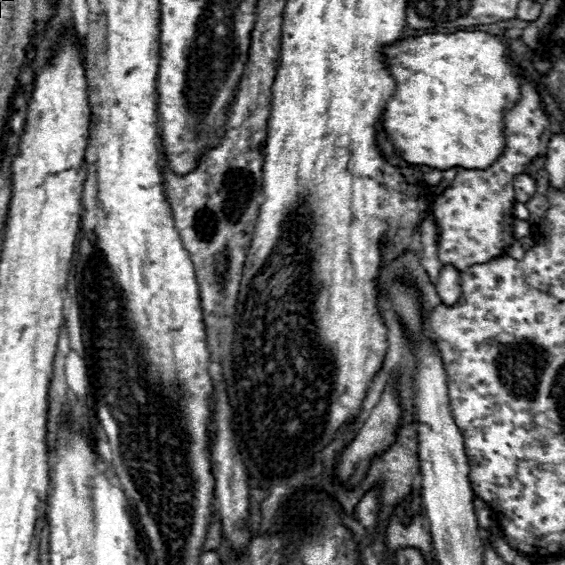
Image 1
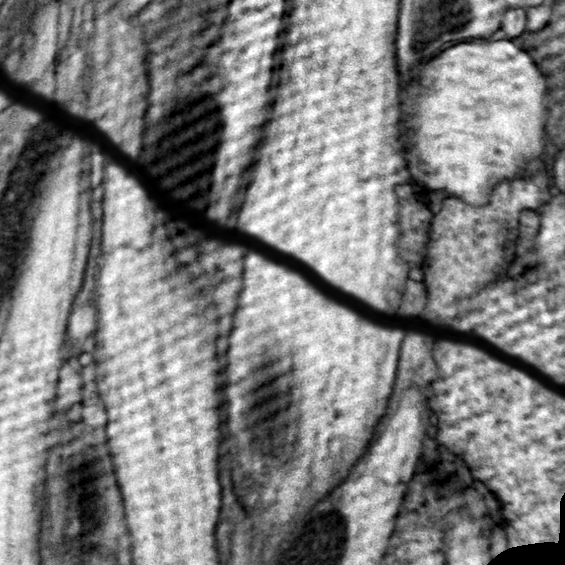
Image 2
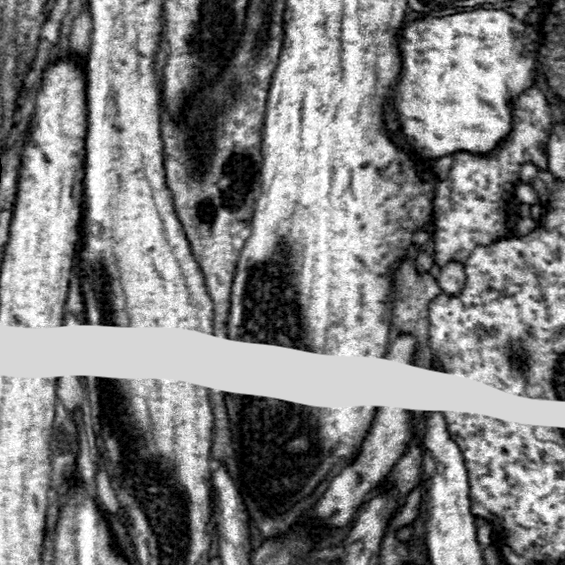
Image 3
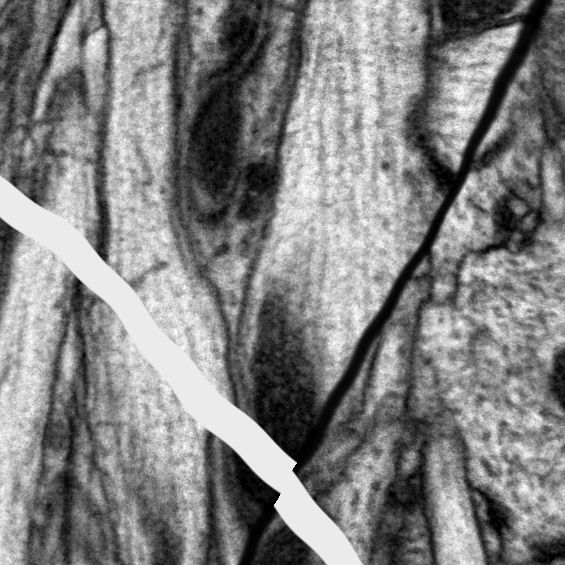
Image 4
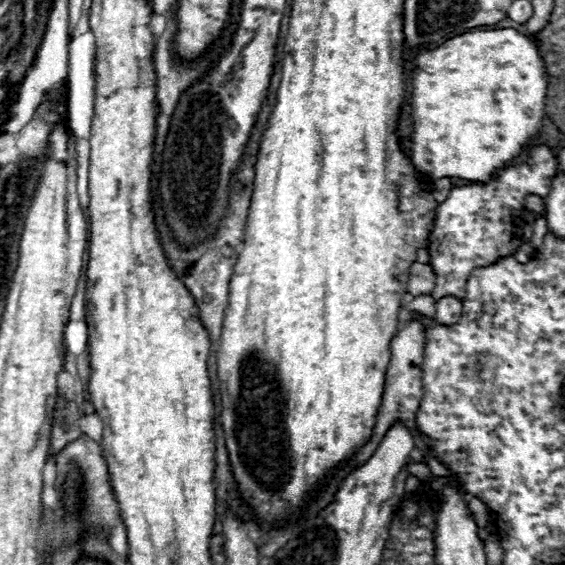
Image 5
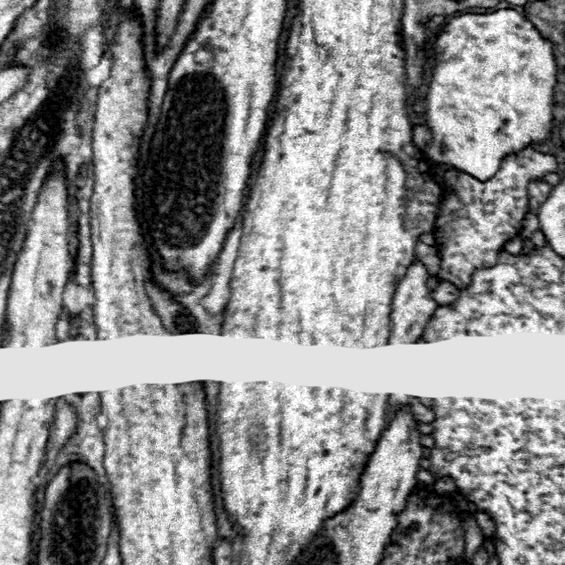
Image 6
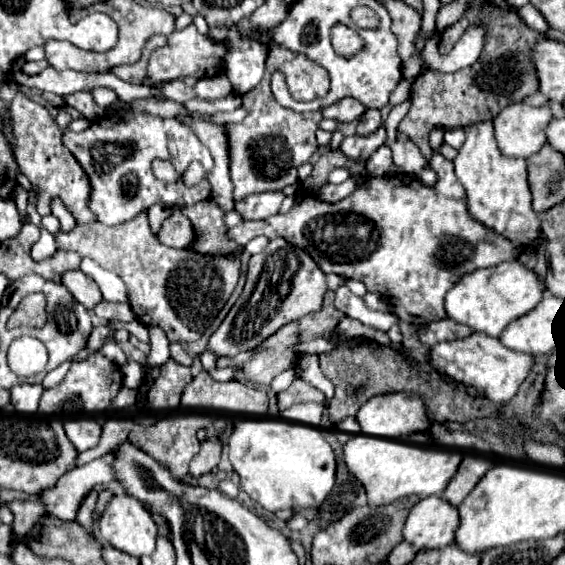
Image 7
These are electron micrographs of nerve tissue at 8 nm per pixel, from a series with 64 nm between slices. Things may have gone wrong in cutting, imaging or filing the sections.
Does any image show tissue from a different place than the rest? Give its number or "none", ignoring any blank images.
7

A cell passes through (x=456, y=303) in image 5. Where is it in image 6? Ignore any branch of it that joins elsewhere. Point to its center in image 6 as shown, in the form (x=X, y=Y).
(x=446, y=295)

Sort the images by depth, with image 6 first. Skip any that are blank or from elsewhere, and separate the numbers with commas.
6, 2, 5, 4, 3, 1

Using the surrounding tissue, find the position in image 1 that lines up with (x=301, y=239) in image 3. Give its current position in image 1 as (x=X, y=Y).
(x=300, y=251)

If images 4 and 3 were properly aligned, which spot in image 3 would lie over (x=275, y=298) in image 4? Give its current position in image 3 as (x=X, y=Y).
(x=259, y=282)

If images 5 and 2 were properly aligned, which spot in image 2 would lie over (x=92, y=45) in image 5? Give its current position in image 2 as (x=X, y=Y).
(x=81, y=65)

